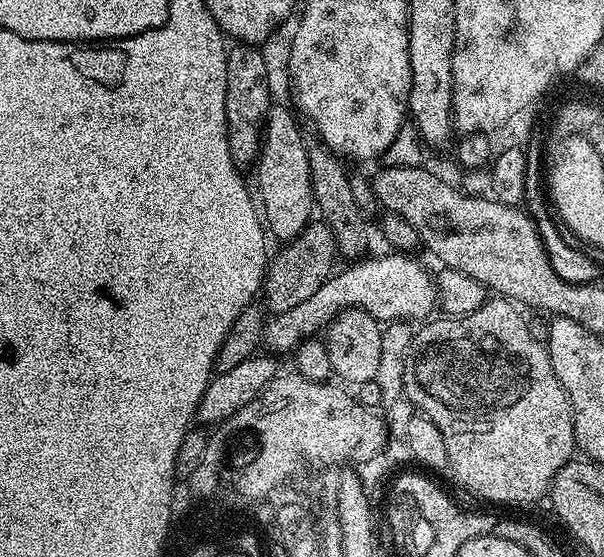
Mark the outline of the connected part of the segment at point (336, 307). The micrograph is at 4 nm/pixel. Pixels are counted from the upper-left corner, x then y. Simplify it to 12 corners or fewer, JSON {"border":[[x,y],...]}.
{"border":[[415,256],[363,258],[335,272],[272,327],[316,335],[362,308],[382,323],[422,321],[438,289]]}

